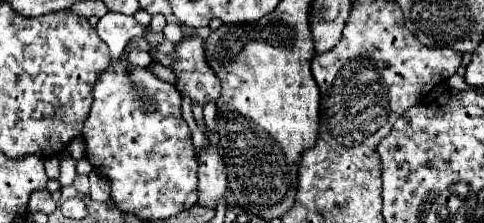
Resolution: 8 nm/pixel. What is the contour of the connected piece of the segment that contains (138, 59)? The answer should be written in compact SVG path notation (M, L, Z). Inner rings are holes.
M136 48L130 50L128 60L130 60L134 66L148 66L148 64L152 62L152 58L150 58L148 52L142 52L142 50L136 50Z

